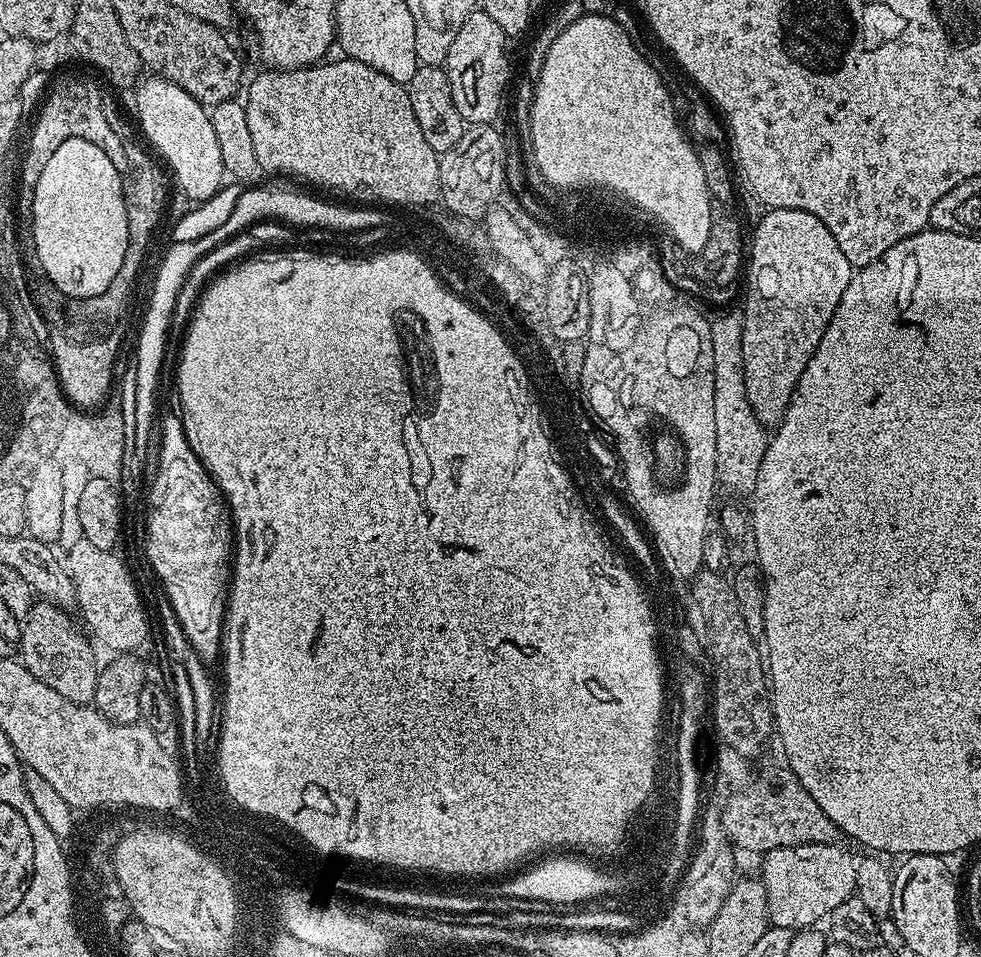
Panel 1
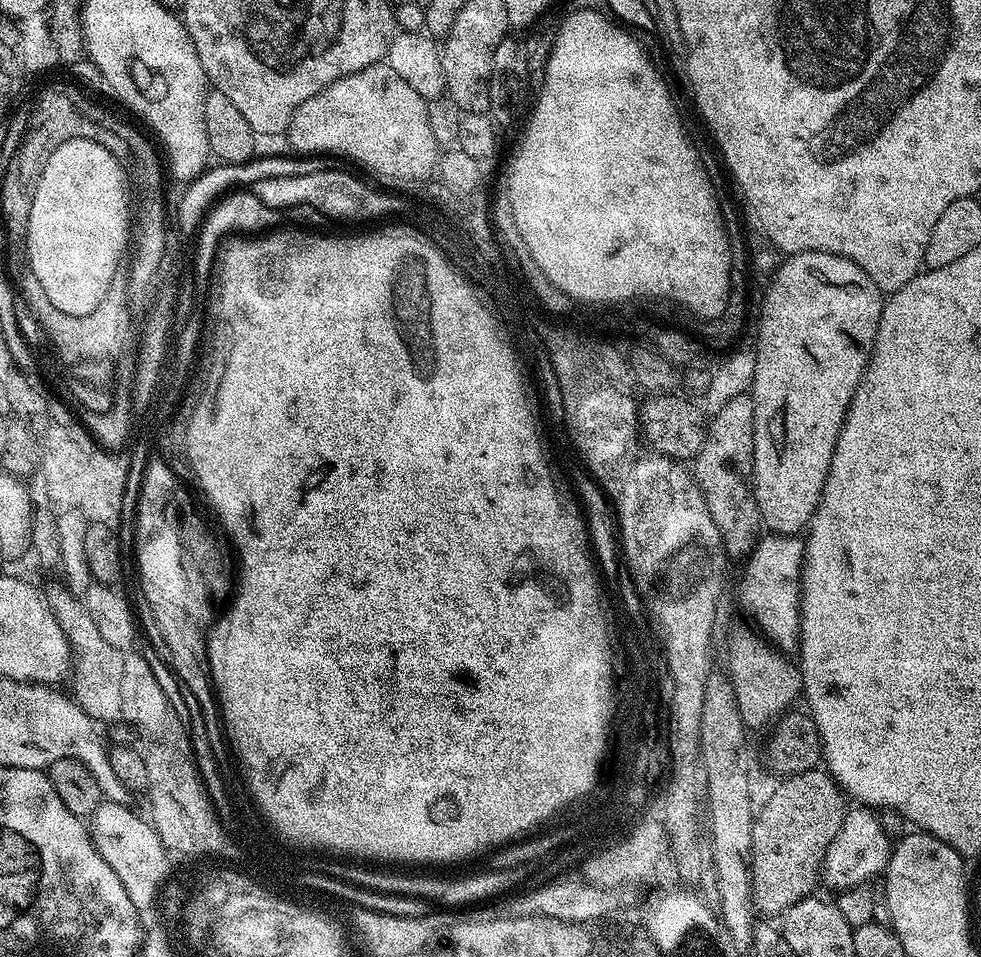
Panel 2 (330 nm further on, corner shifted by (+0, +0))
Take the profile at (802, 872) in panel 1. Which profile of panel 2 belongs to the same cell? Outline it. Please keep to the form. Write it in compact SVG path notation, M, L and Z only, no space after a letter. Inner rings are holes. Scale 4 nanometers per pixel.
M867 806L849 807L848 813L844 815L842 830L838 830L826 852L823 879L829 880L836 890L867 885L887 869L893 847L893 841L880 825L880 817L873 809Z

